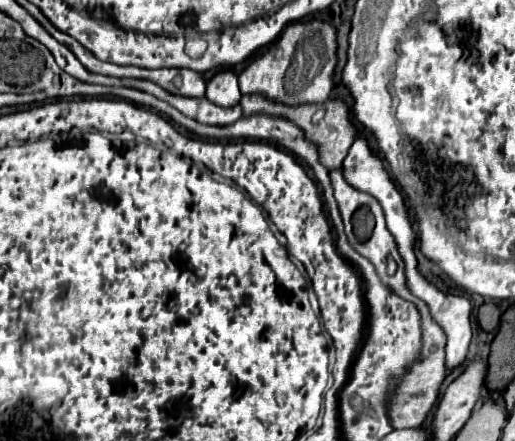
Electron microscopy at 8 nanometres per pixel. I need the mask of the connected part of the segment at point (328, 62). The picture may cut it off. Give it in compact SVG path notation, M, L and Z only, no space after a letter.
M323 21L295 23L285 29L285 33L275 41L267 53L253 59L245 71L239 75L239 85L243 95L259 93L283 105L313 105L325 103L333 87L333 69L337 65L337 43L335 29Z

